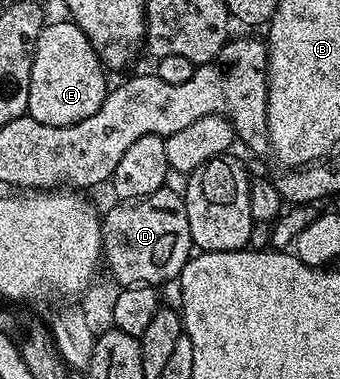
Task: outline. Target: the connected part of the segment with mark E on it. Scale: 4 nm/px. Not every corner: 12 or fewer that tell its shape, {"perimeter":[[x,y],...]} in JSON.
{"perimeter":[[45,22],[28,115],[86,121],[110,90],[76,23]]}

